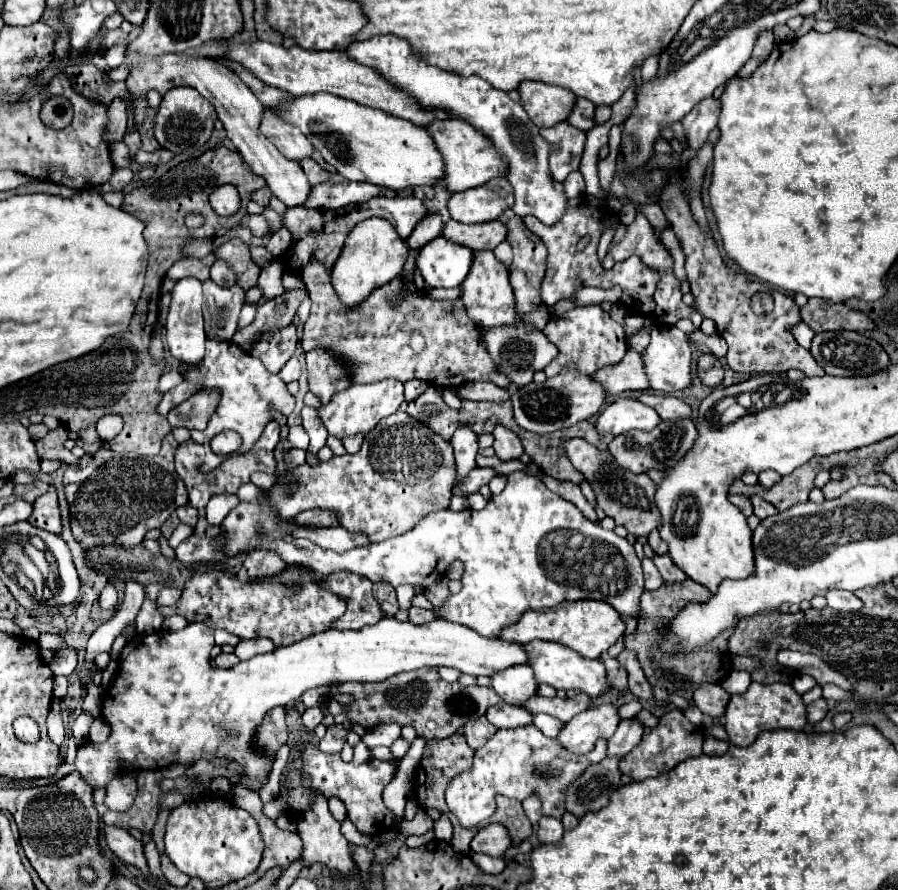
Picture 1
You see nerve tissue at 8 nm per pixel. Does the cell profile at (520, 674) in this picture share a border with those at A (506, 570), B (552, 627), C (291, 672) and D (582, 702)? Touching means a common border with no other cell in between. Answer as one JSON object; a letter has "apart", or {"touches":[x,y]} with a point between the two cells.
{"A":"apart","B":"apart","C":{"touches":[508,667]},"D":{"touches":[529,699]}}

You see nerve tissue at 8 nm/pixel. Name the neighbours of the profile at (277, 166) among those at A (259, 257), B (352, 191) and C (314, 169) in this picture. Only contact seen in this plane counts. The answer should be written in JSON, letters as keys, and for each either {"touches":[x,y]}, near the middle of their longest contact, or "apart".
{"A":"apart","B":{"touches":[308,197]},"C":{"touches":[305,174]}}

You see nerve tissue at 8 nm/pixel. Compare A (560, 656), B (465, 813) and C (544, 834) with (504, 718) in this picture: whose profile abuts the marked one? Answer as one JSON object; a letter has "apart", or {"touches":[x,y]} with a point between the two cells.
{"A":"apart","B":{"touches":[514,727]},"C":"apart"}

